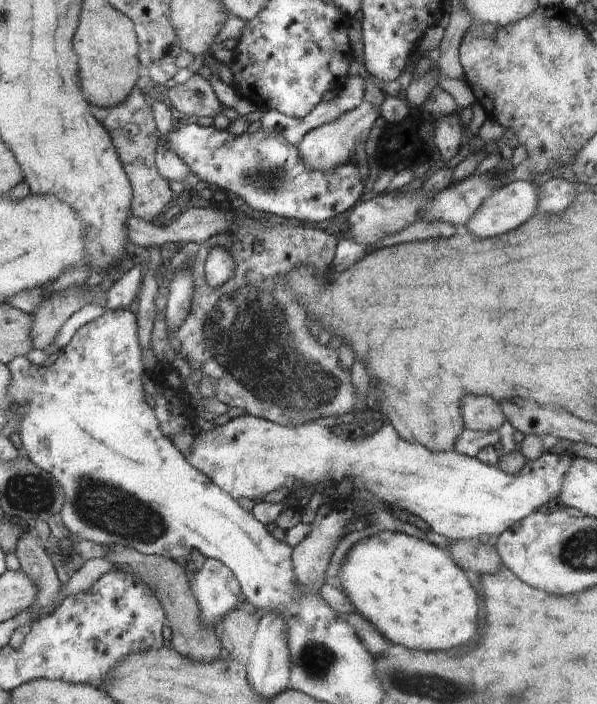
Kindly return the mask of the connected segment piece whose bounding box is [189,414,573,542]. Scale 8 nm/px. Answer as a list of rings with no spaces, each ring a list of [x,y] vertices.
[[[251,414],[232,418],[223,426],[214,428],[212,432],[200,431],[194,440],[193,452],[190,450],[189,456],[201,473],[212,478],[217,488],[224,490],[236,501],[240,498],[255,501],[258,496],[264,498],[267,494],[291,487],[292,484],[295,488],[300,488],[300,484],[304,486],[326,480],[326,488],[335,488],[340,482],[348,480],[357,494],[360,490],[360,494],[372,496],[378,504],[404,508],[410,515],[422,518],[432,531],[452,542],[479,539],[481,535],[499,537],[512,528],[513,524],[520,523],[540,510],[544,504],[560,504],[565,480],[573,466],[573,459],[570,456],[544,451],[537,460],[527,461],[518,474],[513,474],[460,452],[432,452],[416,442],[406,442],[393,428],[389,419],[378,432],[367,437],[354,435],[350,439],[342,440],[331,428],[320,426],[314,421],[304,426],[286,427],[265,420],[261,415]]]

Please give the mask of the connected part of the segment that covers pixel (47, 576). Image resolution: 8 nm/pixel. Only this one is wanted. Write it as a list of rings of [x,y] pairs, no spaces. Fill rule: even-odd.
[[[33,529],[28,531],[26,536],[22,536],[15,554],[20,562],[20,572],[24,572],[30,580],[36,582],[38,588],[36,603],[33,607],[26,608],[26,612],[30,611],[32,614],[32,624],[58,608],[62,585],[43,542]]]

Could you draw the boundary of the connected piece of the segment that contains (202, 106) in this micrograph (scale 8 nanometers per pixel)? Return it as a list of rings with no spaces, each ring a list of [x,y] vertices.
[[[198,73],[184,84],[172,85],[169,88],[168,98],[171,107],[186,118],[188,116],[219,118],[223,109],[212,86]]]

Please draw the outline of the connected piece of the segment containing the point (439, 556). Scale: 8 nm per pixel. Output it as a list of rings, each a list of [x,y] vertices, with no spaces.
[[[384,530],[358,541],[340,565],[342,591],[390,643],[440,652],[478,636],[476,592],[450,552],[408,534]]]

